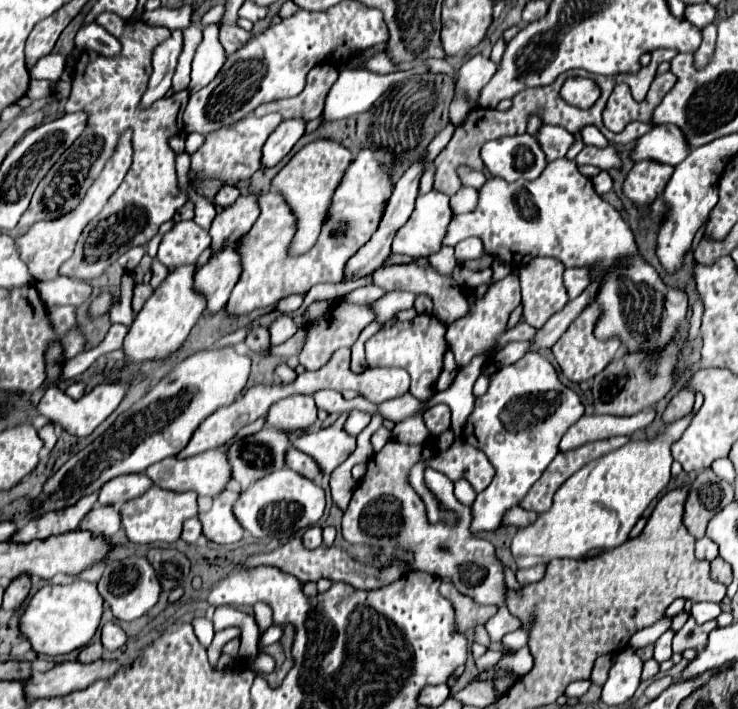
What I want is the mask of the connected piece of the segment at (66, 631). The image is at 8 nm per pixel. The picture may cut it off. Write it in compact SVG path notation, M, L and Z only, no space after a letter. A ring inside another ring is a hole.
M78 578L66 586L48 584L32 596L30 604L18 620L18 628L34 652L48 656L68 654L90 642L102 618L102 604L104 600L100 598L96 584L90 584L86 580Z

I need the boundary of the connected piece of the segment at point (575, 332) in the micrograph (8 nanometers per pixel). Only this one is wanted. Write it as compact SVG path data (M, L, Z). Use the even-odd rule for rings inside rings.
M590 304L572 324L568 330L562 334L562 338L552 346L552 354L562 370L562 374L572 380L572 382L582 382L582 380L590 380L594 378L600 370L604 370L604 366L608 366L608 362L614 358L620 340L618 338L608 338L608 340L598 340L594 336L594 326L600 318L600 306L598 304Z

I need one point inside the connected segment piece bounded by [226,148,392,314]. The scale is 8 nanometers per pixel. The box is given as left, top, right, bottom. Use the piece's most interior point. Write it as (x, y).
(270, 273)

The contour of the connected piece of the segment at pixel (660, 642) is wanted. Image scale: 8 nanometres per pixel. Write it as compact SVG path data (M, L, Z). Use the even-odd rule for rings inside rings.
M666 630L654 644L654 660L656 662L664 662L664 660L670 660L672 656L672 638L674 638L674 632L672 630Z

